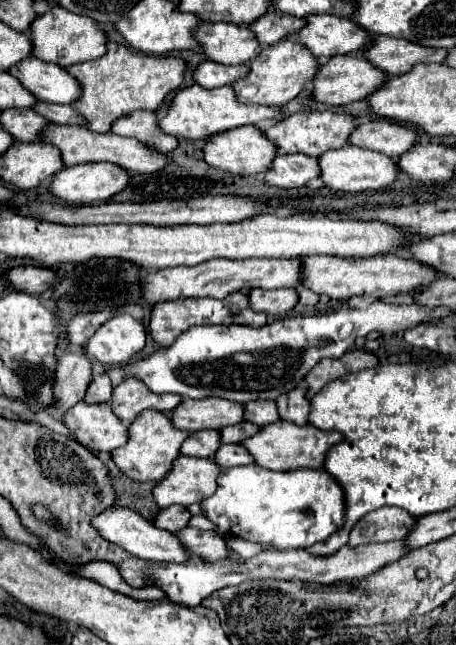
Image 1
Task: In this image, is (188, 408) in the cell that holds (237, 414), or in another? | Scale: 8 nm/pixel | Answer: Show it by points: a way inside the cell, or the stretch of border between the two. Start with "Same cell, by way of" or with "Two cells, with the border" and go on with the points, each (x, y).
Same cell, by way of (213, 413)

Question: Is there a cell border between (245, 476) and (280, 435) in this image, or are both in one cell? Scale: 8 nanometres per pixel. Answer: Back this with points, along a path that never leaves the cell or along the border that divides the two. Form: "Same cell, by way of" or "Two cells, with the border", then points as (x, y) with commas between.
Two cells, with the border (254, 464), (258, 465), (260, 468), (264, 467), (265, 469), (275, 471), (290, 471), (302, 468), (322, 468)

